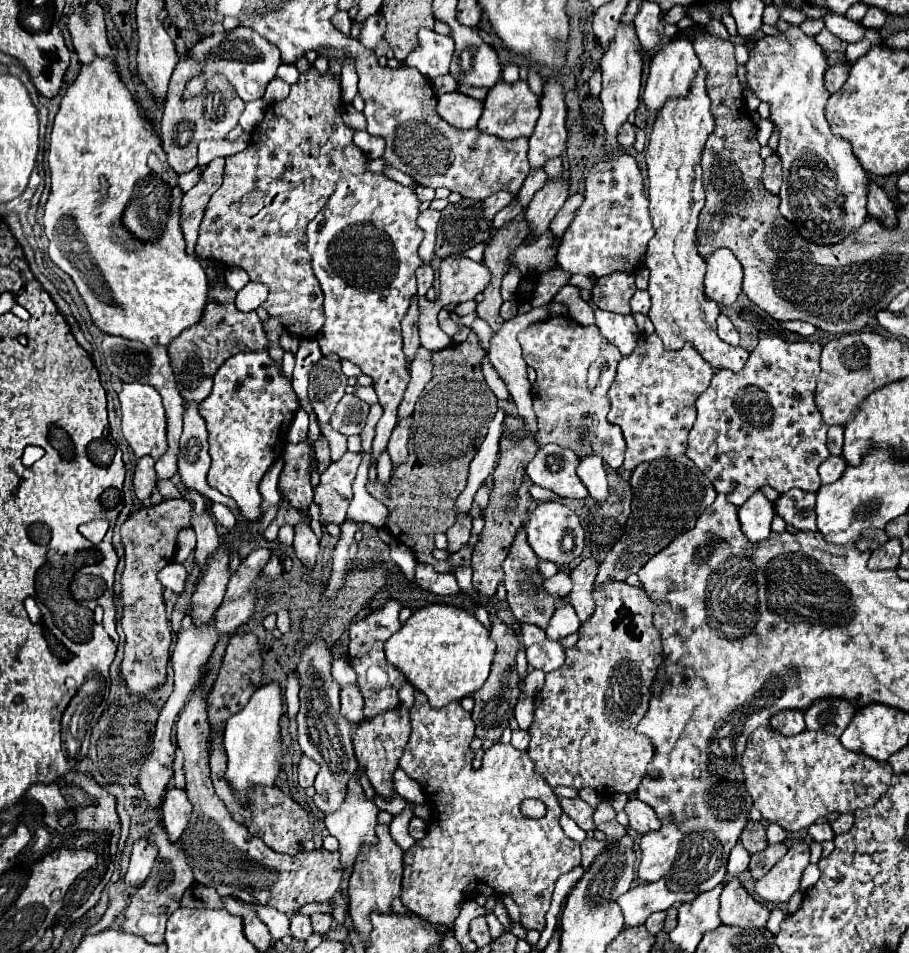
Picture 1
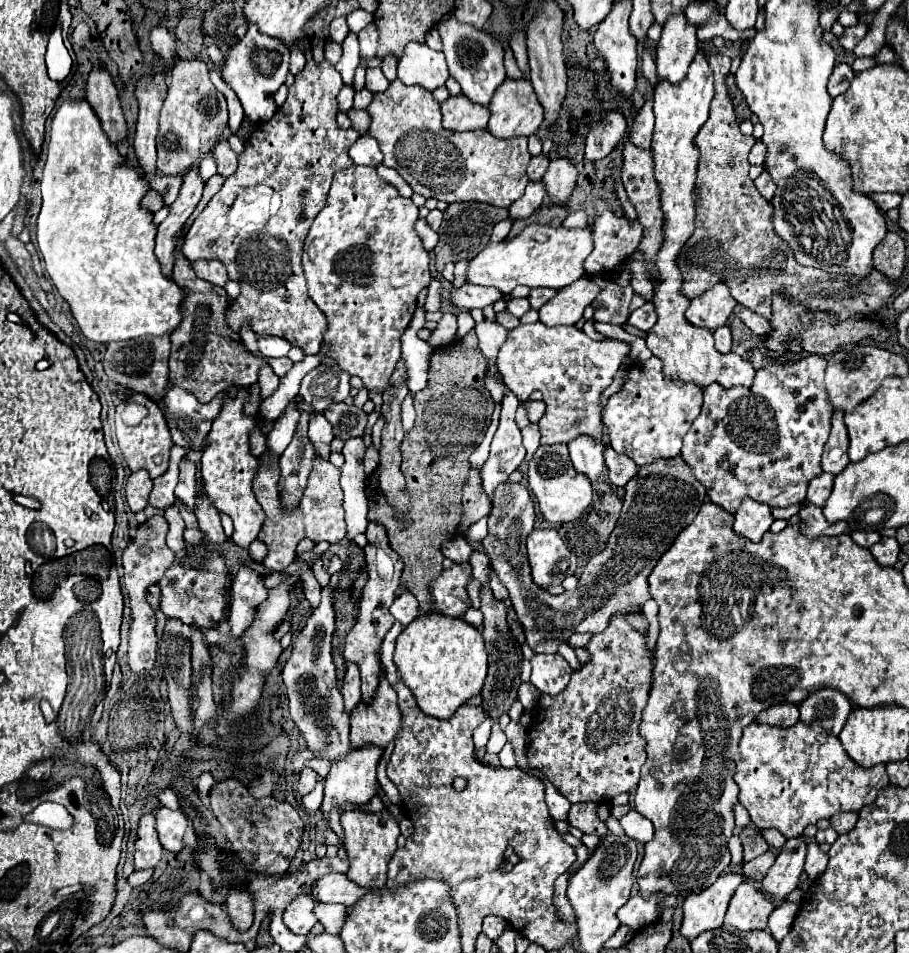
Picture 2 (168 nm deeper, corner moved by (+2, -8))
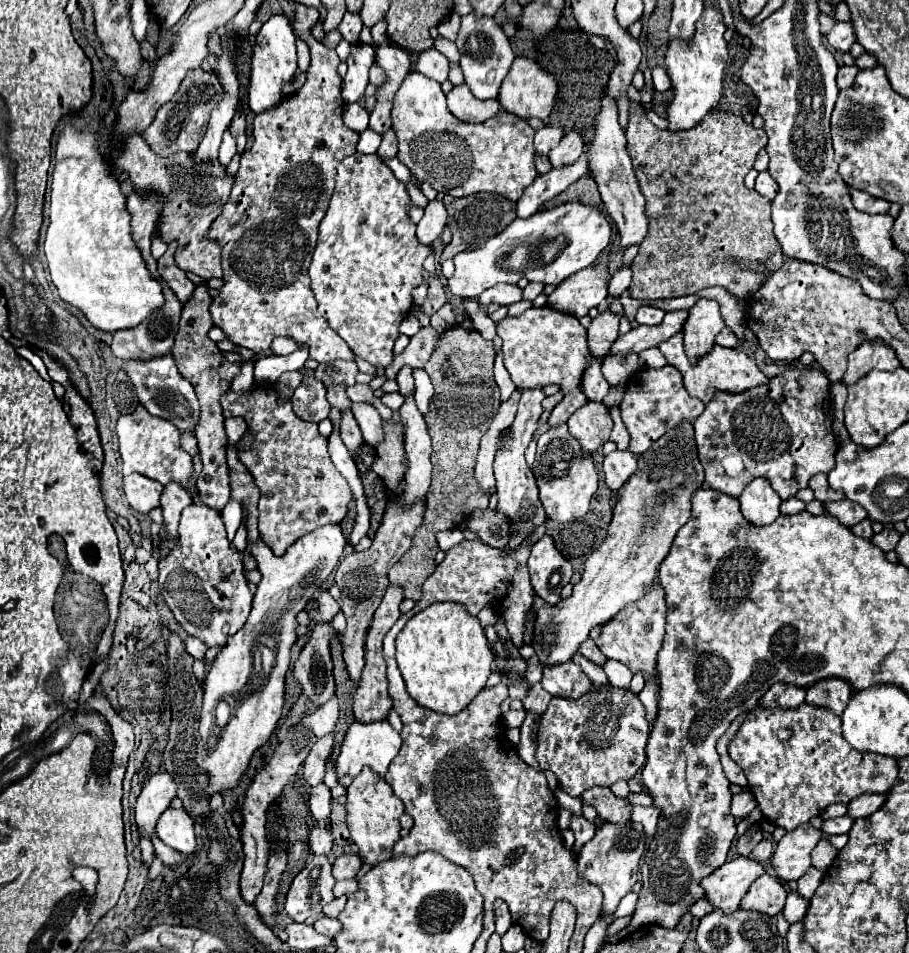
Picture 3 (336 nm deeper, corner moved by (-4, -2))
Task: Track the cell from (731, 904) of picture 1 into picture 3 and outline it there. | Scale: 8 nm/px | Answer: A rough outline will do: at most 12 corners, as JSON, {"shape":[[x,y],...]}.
{"shape":[[770,874],[752,882],[740,908],[776,916],[788,892]]}

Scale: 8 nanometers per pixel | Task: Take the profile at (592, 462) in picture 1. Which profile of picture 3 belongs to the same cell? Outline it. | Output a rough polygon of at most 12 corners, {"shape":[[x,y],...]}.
{"shape":[[586,402],[568,420],[586,454],[608,442],[612,418],[602,402]]}

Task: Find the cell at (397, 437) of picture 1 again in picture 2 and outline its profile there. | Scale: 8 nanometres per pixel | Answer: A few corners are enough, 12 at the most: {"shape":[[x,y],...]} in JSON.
{"shape":[[412,394],[402,402],[402,424],[404,434],[414,426],[416,412],[412,404]]}

